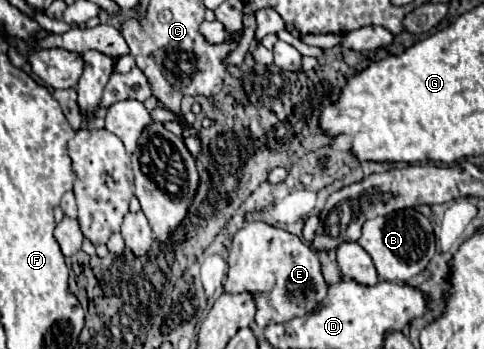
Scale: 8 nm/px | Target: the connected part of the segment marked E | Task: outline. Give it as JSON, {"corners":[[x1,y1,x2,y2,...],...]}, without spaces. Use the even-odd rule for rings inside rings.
{"corners":[[249,222,233,234,229,250,229,272,225,292,255,292,257,316,255,322,265,328,271,322,287,322,295,316,309,314,327,296,327,284,321,276,317,254,291,232,267,222]]}

